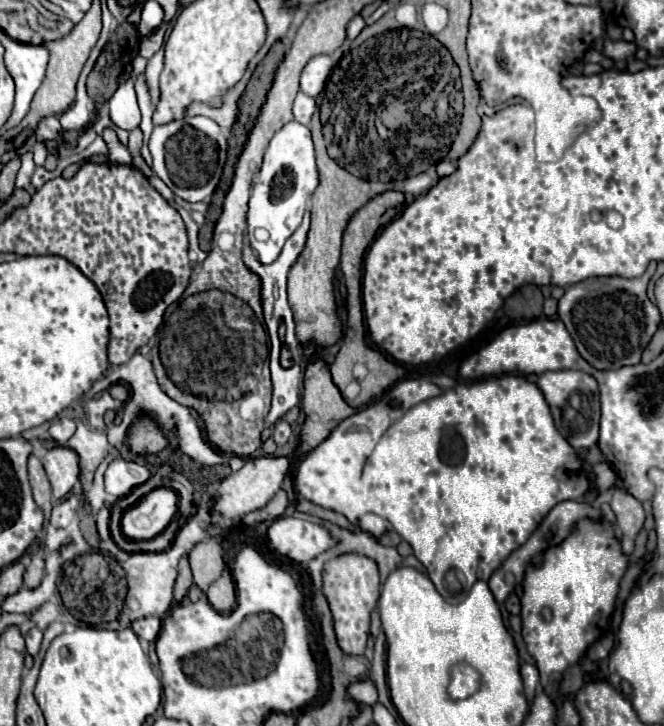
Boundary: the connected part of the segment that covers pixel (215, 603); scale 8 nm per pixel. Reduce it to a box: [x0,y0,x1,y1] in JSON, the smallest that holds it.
[206,570,236,614]

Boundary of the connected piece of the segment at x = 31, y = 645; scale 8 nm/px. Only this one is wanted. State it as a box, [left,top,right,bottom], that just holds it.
[26,628,42,656]

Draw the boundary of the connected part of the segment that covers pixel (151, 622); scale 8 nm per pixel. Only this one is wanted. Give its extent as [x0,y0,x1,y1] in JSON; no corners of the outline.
[132,616,162,642]

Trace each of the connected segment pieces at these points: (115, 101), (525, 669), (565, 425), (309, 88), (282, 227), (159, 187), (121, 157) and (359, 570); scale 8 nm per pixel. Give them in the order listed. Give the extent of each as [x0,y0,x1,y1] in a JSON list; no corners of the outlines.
[[108,56,147,130],[522,664,538,706],[538,370,600,450],[300,56,332,98],[248,120,318,262],[149,176,173,204],[102,128,132,166],[322,552,380,656]]

